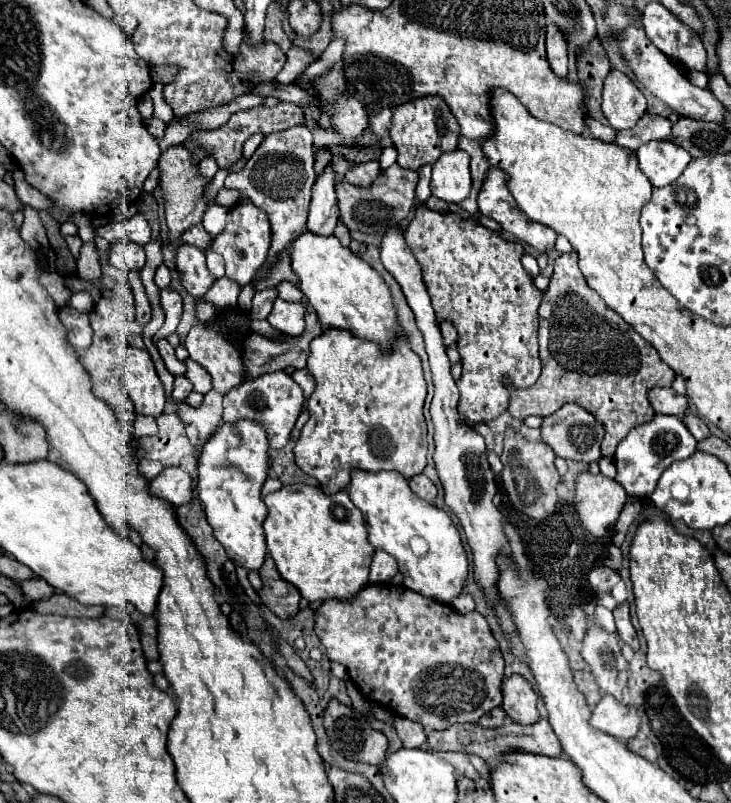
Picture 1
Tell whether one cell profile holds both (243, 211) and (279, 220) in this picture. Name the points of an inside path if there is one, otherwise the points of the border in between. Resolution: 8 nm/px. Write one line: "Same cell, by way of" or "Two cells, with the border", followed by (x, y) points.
Two cells, with the border (241, 287), (250, 282), (256, 276), (256, 272), (265, 264), (271, 244), (271, 226), (266, 213), (256, 208), (253, 202), (242, 198)

